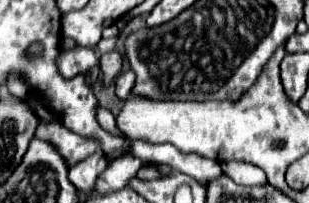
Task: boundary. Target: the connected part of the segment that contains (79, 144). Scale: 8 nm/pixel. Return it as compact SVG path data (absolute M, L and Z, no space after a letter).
M41 121L39 127L37 127L35 137L41 137L41 139L51 141L59 149L59 153L65 157L67 165L75 165L77 161L81 161L87 155L91 155L91 153L97 151L97 143L95 141L83 139L83 137L71 133L59 121L57 123L51 123L51 125L45 125Z

